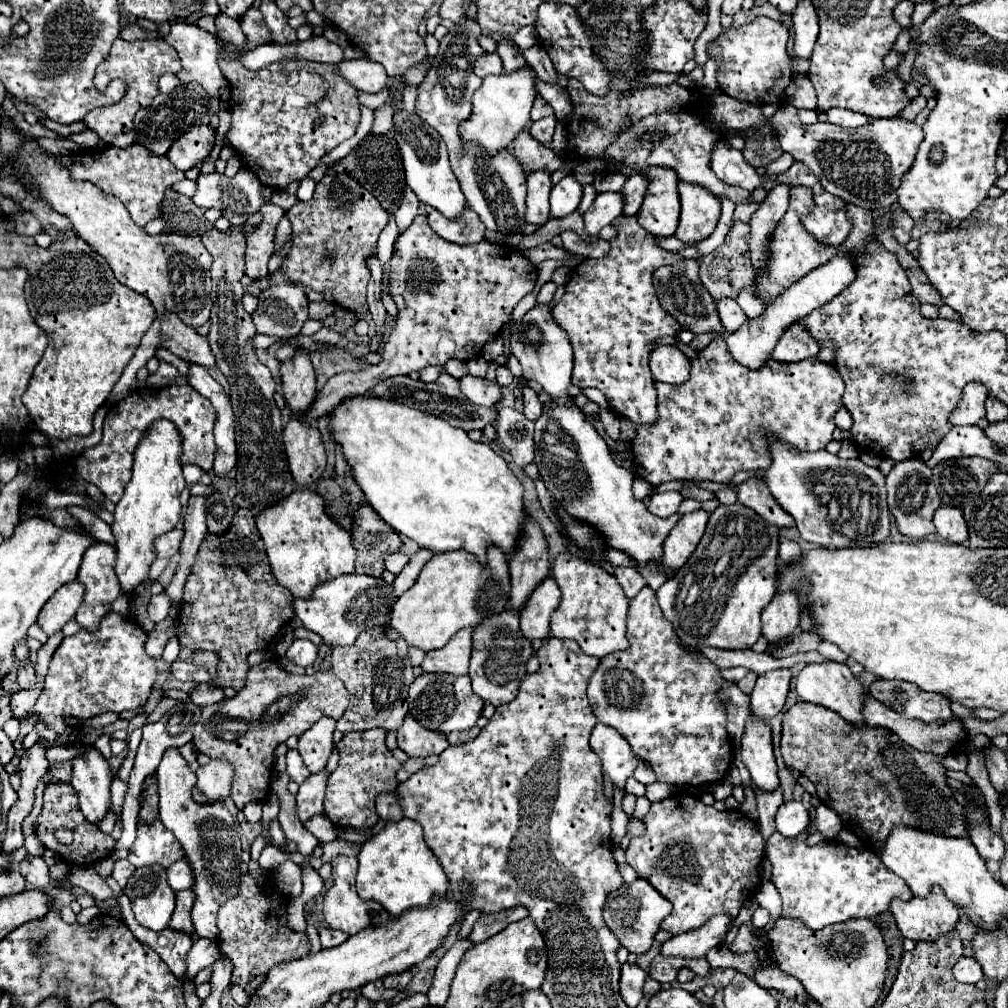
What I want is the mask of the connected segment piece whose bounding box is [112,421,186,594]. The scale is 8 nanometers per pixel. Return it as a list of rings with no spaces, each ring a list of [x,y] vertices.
[[[156,421],[142,437],[134,453],[132,479],[126,485],[124,497],[114,511],[112,533],[116,537],[116,577],[121,594],[132,594],[140,583],[148,581],[148,571],[156,559],[154,539],[176,527],[180,519],[180,493],[186,489],[186,481],[180,465],[182,437],[170,421]]]

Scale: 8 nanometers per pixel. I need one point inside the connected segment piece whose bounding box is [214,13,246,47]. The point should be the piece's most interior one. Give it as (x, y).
(228, 28)

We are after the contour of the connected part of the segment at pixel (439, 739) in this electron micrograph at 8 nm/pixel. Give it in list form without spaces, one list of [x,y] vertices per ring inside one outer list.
[[[408,715],[398,729],[398,747],[408,757],[428,757],[440,755],[450,745],[442,733],[432,733],[430,729],[424,729],[424,725]]]

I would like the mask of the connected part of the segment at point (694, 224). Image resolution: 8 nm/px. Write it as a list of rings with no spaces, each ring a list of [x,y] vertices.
[[[684,181],[678,183],[680,191],[680,225],[676,229],[676,239],[684,243],[698,243],[708,237],[720,217],[720,199],[712,197],[708,189],[700,185],[688,185]]]

